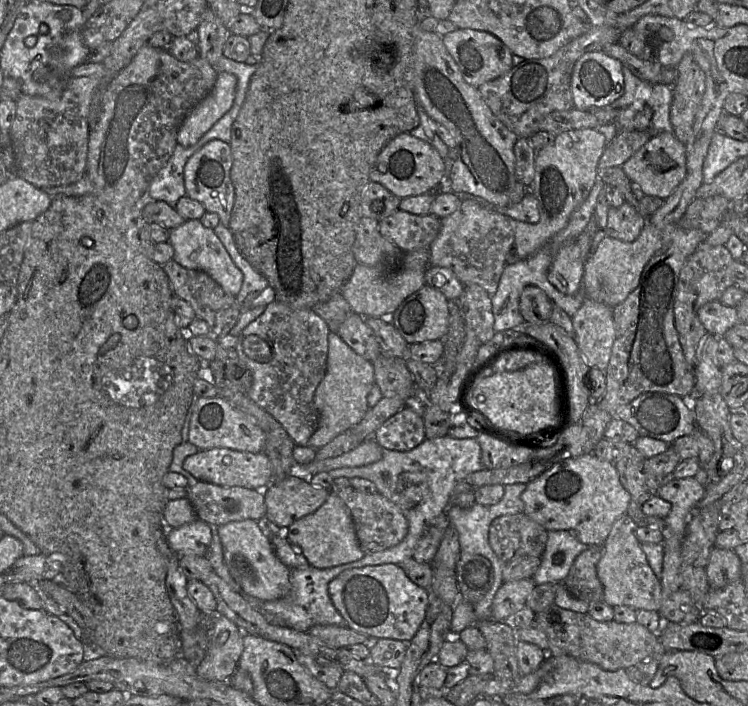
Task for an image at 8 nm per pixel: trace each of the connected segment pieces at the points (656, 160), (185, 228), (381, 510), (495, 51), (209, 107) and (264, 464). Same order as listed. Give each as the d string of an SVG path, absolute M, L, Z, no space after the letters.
M659 133L652 136L621 168L631 182L644 194L665 200L686 176L686 145L681 143L673 133Z
M185 220L181 225L170 229L168 242L174 248L172 260L185 268L206 272L226 293L235 297L238 295L243 283L243 273L233 262L214 229L205 227L200 220Z
M335 478L332 488L349 508L355 526L356 536L361 549L365 553L383 551L399 544L408 533L408 520L400 508L379 492L374 494L355 490L350 486L348 478Z
M458 28L444 35L442 40L465 81L475 88L504 75L514 67L514 55L497 37L488 32Z
M218 73L210 93L190 111L181 124L177 135L178 144L189 147L198 142L231 109L236 87L235 75Z
M212 448L187 457L183 468L199 481L220 486L263 490L271 484L271 462L264 452L250 453L228 448Z

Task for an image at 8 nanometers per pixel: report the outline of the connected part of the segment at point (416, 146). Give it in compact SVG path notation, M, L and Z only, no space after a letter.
M402 133L390 140L379 153L376 163L370 171L369 178L391 191L399 198L418 196L427 193L437 193L437 189L446 179L447 164L438 151L427 142L420 140L409 133Z

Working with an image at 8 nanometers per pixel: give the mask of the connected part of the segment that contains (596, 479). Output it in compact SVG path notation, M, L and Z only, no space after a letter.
M590 453L554 464L527 484L521 499L524 502L523 513L547 531L574 531L580 542L592 546L604 544L615 521L627 513L631 495L622 485L615 465L597 457L594 453Z

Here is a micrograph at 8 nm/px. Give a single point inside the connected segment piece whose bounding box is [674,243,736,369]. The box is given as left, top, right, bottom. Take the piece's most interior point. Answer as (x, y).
(708, 272)

